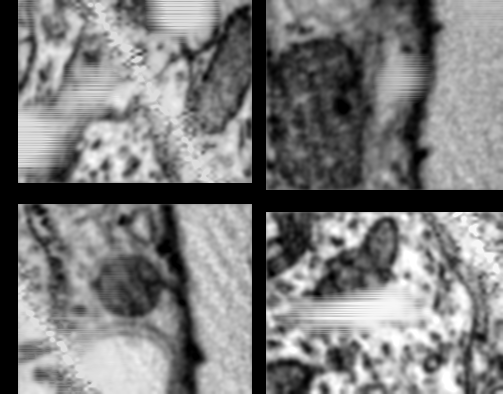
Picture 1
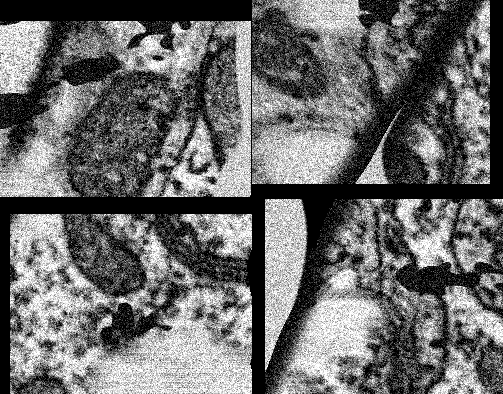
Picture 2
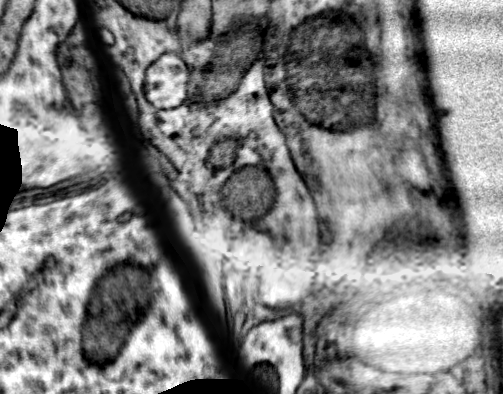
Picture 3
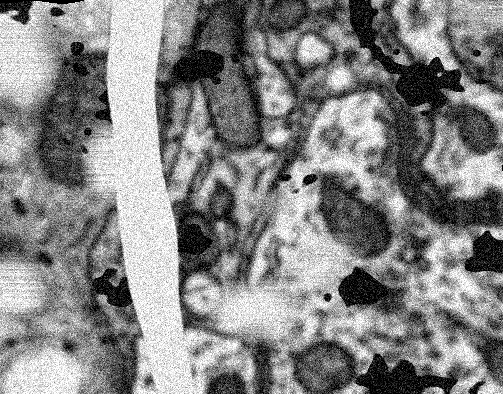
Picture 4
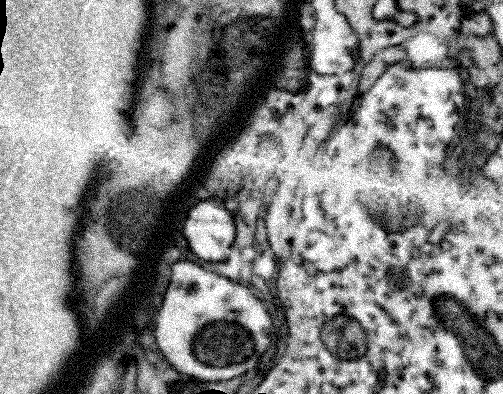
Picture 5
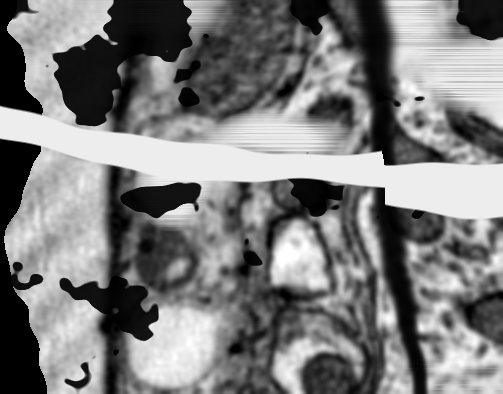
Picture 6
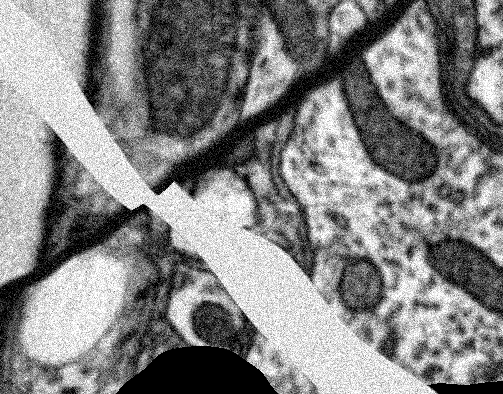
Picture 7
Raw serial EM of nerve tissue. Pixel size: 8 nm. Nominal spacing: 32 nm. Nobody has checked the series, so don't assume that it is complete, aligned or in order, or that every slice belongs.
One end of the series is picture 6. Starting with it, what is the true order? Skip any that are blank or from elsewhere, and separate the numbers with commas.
6, 7, 3, 1, 5, 2, 4

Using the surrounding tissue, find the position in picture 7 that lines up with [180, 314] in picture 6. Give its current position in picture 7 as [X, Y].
[91, 262]

